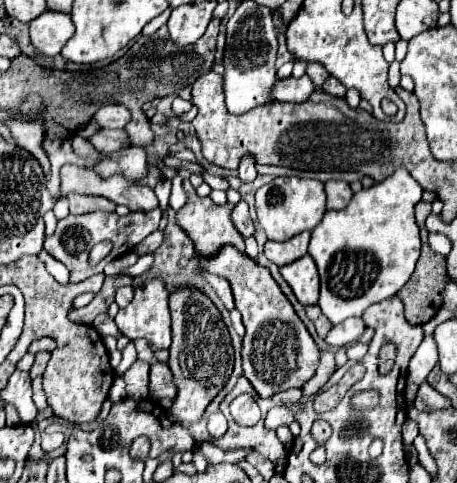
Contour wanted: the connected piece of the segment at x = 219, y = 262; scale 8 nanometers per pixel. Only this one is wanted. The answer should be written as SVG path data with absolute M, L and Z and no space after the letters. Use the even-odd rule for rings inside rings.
M223 247L215 259L199 259L209 273L217 273L231 283L235 307L243 315L243 375L249 379L259 397L271 397L279 391L297 387L301 389L319 365L319 347L297 317L295 309L273 281L269 269L257 265L247 255L235 251L235 247Z

